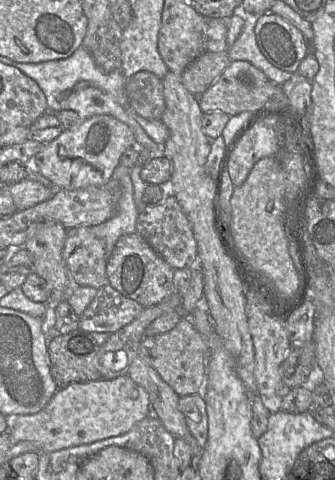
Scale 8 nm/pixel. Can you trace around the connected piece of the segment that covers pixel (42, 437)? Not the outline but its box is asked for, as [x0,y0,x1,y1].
[7,375,149,452]

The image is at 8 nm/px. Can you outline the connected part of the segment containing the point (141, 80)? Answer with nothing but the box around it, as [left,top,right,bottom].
[126,71,165,120]

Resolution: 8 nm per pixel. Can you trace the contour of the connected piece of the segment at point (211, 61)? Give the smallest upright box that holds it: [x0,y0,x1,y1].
[182,52,230,96]

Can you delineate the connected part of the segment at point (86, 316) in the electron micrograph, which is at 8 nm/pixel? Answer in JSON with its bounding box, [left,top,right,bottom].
[79,284,144,333]

